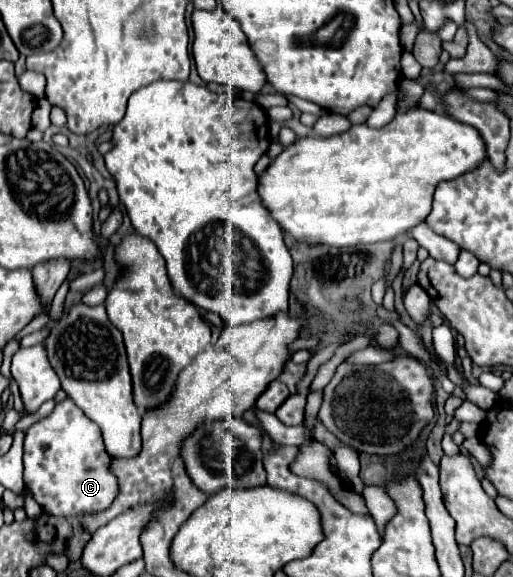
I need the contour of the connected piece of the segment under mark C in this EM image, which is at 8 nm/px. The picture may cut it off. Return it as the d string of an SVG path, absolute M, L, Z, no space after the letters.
M69 397L55 405L55 413L39 419L27 429L25 453L23 453L23 467L25 467L23 481L25 487L31 491L33 499L39 501L45 513L71 519L75 515L91 515L109 509L111 501L115 501L115 497L119 495L119 481L111 473L109 463L111 463L111 455L103 445L99 427Z

